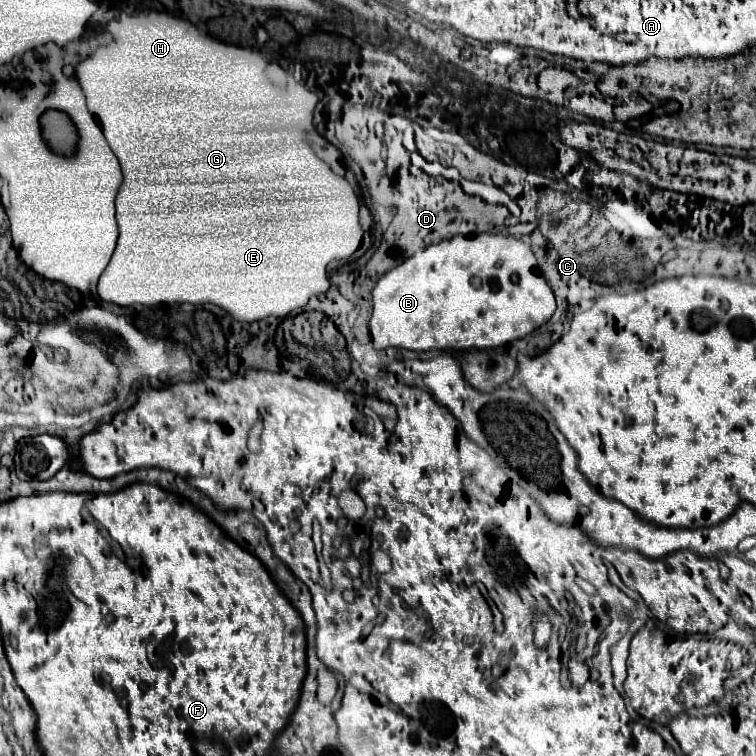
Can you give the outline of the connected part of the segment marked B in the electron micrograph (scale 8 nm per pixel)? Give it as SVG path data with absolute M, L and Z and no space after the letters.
M488 232L472 236L472 238L458 234L458 236L452 236L450 240L442 240L442 242L432 244L424 250L418 250L414 256L406 258L402 264L388 270L378 280L378 284L372 290L372 302L374 302L374 310L372 310L372 320L370 320L370 334L372 334L372 342L374 342L376 350L384 350L384 348L406 348L406 350L434 350L434 348L436 350L466 350L466 348L486 350L486 348L496 348L496 346L502 346L502 344L508 344L512 340L528 336L530 332L540 328L544 322L548 322L556 310L556 300L554 300L552 288L548 286L548 282L540 274L536 256L530 250L530 246L514 236L488 234Z

